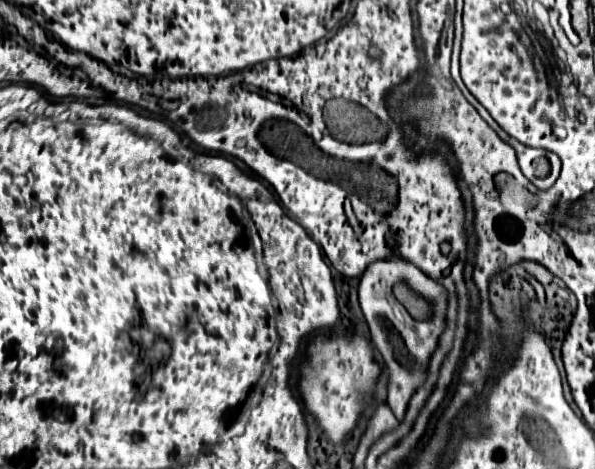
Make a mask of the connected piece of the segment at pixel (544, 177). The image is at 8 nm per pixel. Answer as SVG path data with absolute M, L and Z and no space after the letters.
M517 139L511 141L513 149L517 151L519 167L523 175L537 187L537 189L549 189L559 177L561 171L561 161L557 155L545 151L545 149L533 149Z

